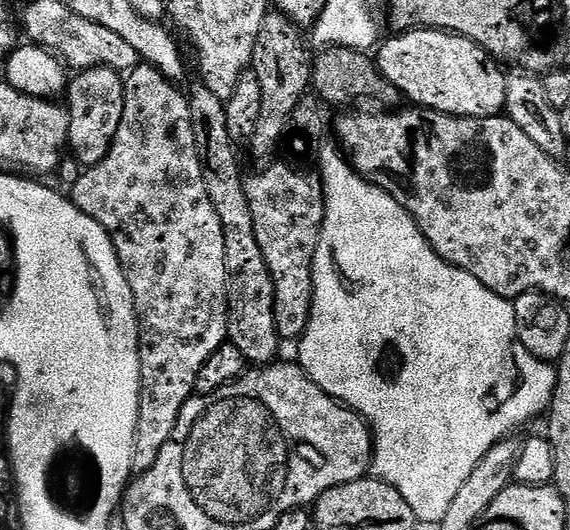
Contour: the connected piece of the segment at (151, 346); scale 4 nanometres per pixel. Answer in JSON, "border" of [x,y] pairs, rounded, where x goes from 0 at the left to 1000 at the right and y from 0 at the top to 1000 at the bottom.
{"border":[[[254,117],[244,119],[242,126],[219,145],[221,183],[218,185],[218,223],[211,223],[211,245],[204,245],[204,260],[196,268],[196,275],[189,283],[189,291],[174,309],[151,317],[146,332],[130,347],[130,357],[119,362],[121,375],[128,377],[130,387],[140,396],[147,396],[147,404],[160,408],[168,419],[175,419],[175,426],[182,426],[182,434],[193,440],[193,455],[204,472],[204,479],[211,487],[211,502],[218,509],[218,525],[225,525],[225,540],[232,540],[232,562],[235,564],[235,583],[242,594],[242,666],[246,668],[246,713],[249,715],[249,742],[246,743],[246,758],[242,760],[242,794],[239,796],[239,819],[235,821],[235,847],[232,849],[232,879],[235,891],[247,894],[258,891],[267,879],[267,872],[274,872],[274,864],[281,857],[281,849],[288,842],[288,834],[295,834],[295,826],[302,826],[302,811],[309,811],[309,796],[316,789],[316,774],[323,774],[323,766],[332,758],[335,747],[342,745],[340,730],[344,728],[344,713],[351,713],[351,698],[358,691],[358,683],[365,683],[365,675],[372,675],[372,668],[379,668],[379,660],[388,649],[398,647],[396,632],[396,594],[404,591],[404,575],[400,572],[400,530],[396,525],[396,504],[393,502],[393,434],[386,426],[386,411],[379,404],[379,389],[372,389],[372,374],[365,374],[365,351],[358,351],[358,328],[351,313],[351,298],[344,291],[344,260],[337,253],[337,215],[333,213],[333,192],[325,172],[319,174],[311,157],[295,147],[288,147],[288,140],[281,140],[281,132],[274,132],[267,123]]]}

